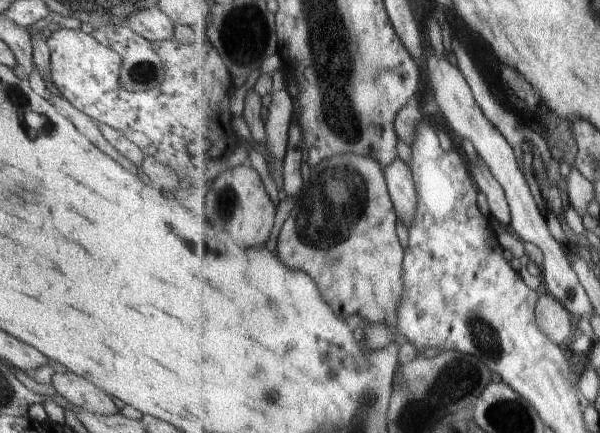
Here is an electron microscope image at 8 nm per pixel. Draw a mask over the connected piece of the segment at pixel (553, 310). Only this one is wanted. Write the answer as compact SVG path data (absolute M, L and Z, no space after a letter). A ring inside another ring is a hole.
M551 292L541 296L537 308L537 320L545 332L563 346L567 346L569 340L579 333L576 327L576 315L569 310L566 303L561 302Z

